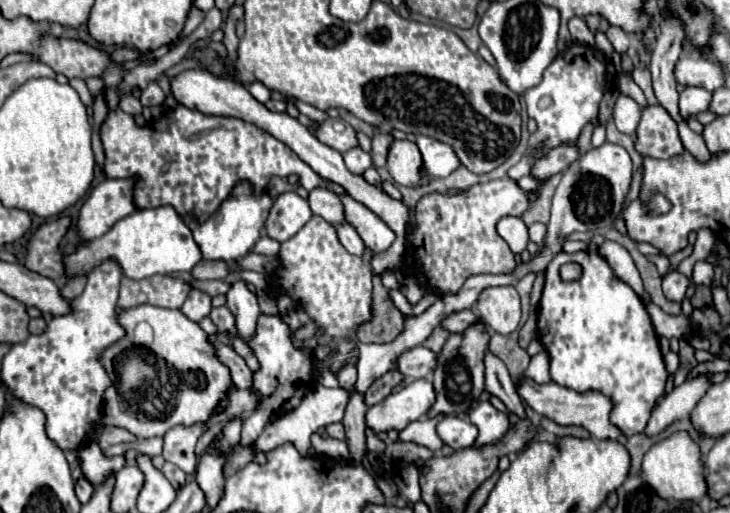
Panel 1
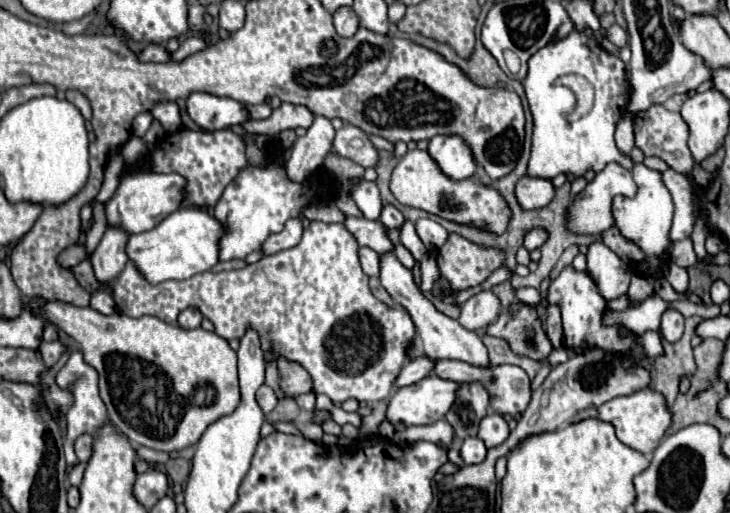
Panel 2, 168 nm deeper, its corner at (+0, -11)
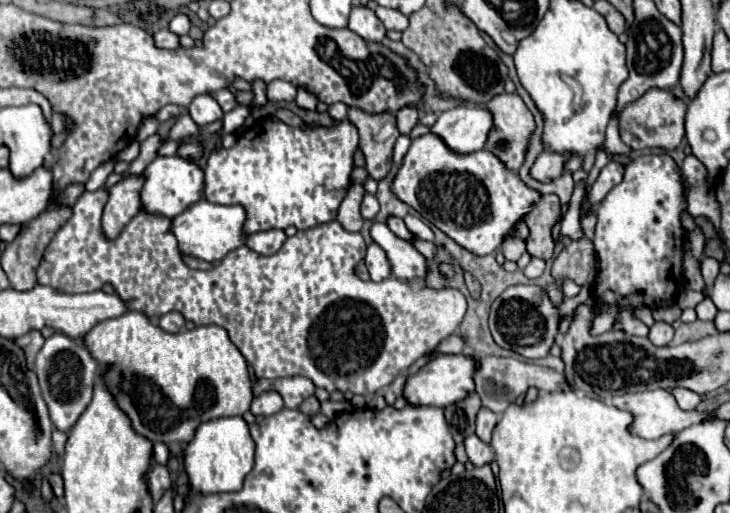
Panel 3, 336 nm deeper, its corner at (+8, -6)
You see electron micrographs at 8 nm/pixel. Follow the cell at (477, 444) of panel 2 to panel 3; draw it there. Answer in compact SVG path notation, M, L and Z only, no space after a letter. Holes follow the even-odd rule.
M472 434L472 436L468 436L468 438L464 440L464 448L466 448L466 454L468 454L468 458L470 458L470 462L472 462L474 466L490 464L490 460L492 460L492 450L490 450L488 444L480 442L480 438L478 438L476 434Z

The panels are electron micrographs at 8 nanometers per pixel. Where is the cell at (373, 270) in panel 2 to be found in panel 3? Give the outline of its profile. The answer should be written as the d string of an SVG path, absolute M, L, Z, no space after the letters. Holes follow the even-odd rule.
M370 244L368 250L366 250L364 262L366 262L368 274L370 274L370 278L374 282L382 282L382 280L386 280L386 278L392 276L390 266L388 266L388 260L386 260L386 254L384 254L384 250L380 250L380 246Z

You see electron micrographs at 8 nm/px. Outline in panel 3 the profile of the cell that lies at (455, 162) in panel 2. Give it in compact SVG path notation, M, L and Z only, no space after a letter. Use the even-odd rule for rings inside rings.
M452 108L438 116L430 128L454 154L472 154L480 150L486 142L488 130L492 126L492 116L486 108Z

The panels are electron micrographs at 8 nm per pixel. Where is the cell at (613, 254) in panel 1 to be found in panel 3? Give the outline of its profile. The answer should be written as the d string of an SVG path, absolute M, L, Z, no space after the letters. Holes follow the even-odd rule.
M586 180L576 182L574 194L572 194L572 200L570 200L570 206L568 206L568 212L566 212L564 218L562 218L560 236L568 236L568 238L572 238L572 240L582 238L582 228L580 228L580 204L582 204L582 198L584 198L584 194L586 194L586 186L588 186Z

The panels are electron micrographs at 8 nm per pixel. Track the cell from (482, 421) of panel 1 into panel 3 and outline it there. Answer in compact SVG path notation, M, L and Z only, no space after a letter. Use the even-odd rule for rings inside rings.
M480 408L478 418L476 418L476 436L478 436L482 442L490 444L492 432L494 432L496 424L498 424L498 414L494 414L494 412L488 410L488 408Z

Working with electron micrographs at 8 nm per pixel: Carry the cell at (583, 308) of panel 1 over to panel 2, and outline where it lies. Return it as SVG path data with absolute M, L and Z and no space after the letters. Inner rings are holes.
M566 267L552 283L546 295L548 303L558 305L562 311L562 327L564 327L564 345L570 347L574 353L582 353L588 347L602 347L608 351L616 351L616 353L628 353L634 355L638 359L638 365L652 369L652 361L644 355L642 347L636 343L634 335L620 335L620 327L612 325L606 327L602 325L602 315L606 309L606 299L598 293L596 283L590 279L588 273L578 273L574 271L574 267Z

